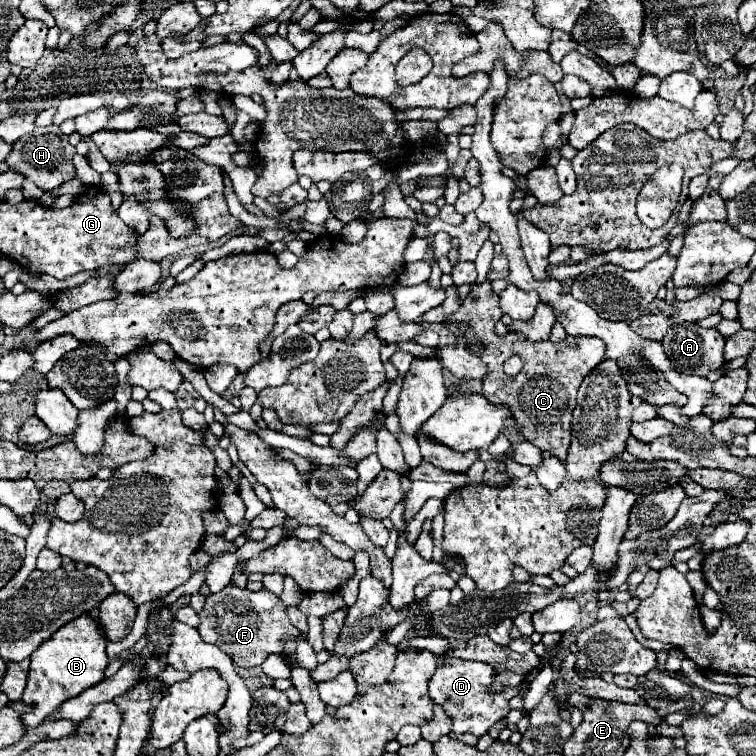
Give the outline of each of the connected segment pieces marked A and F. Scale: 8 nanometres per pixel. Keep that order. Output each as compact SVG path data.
M696 322L672 324L662 344L672 366L684 374L706 376L724 364L726 338L716 328L702 328Z
M228 584L224 590L210 594L206 598L206 604L198 616L200 616L198 632L202 640L224 650L234 660L234 664L242 668L260 666L272 652L280 654L282 652L280 638L284 636L284 632L298 636L298 630L290 624L286 616L284 602L268 590L250 592L240 590L234 584Z

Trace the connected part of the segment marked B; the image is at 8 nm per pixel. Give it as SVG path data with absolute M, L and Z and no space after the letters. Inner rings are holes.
M84 614L64 624L60 632L52 634L52 640L46 640L40 648L36 648L36 652L32 652L28 684L22 696L22 702L26 706L32 706L32 710L20 714L22 724L26 728L42 724L50 714L54 714L60 708L60 704L74 698L76 694L82 694L86 688L92 688L104 678L108 656L106 656L106 640L102 640L100 634L102 632L96 618Z

